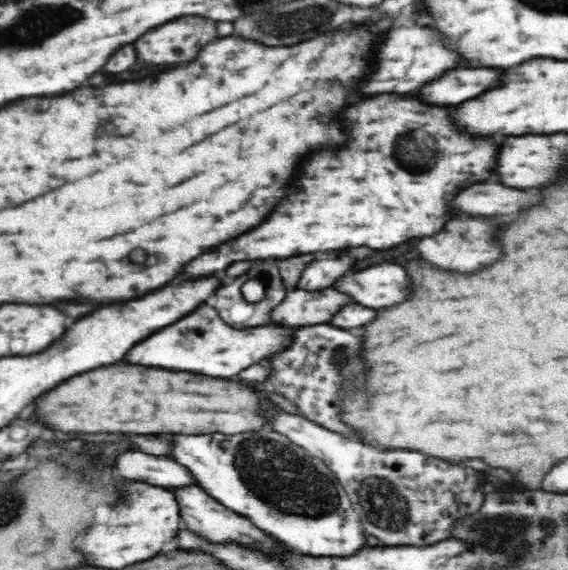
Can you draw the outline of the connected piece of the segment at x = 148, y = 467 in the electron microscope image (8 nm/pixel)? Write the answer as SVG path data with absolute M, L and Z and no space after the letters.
M124 451L114 459L118 477L128 481L144 481L160 487L182 487L197 485L188 471L182 471L183 466L174 463L174 459L146 455L142 451Z

